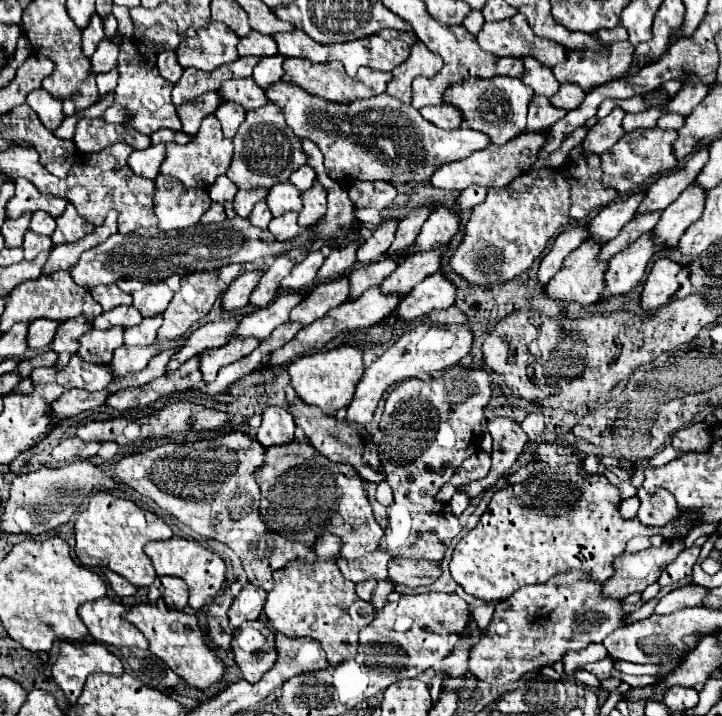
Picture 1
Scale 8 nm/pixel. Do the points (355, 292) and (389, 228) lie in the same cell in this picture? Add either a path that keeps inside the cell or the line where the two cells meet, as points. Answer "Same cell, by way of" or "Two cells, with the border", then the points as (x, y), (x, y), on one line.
Two cells, with the border (358, 266), (373, 264), (375, 261), (381, 260), (383, 257), (386, 256)

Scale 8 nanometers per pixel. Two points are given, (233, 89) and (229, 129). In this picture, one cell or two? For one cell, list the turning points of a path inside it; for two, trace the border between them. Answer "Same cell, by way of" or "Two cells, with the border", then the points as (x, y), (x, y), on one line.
Two cells, with the border (224, 100), (240, 103), (240, 106), (242, 106), (242, 108), (244, 108), (244, 110), (247, 111)

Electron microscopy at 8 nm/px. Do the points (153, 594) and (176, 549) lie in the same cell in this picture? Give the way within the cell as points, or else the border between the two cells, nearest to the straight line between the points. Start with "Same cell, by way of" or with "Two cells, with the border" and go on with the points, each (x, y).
Two cells, with the border (157, 576), (170, 575), (184, 580), (189, 590), (189, 604)

